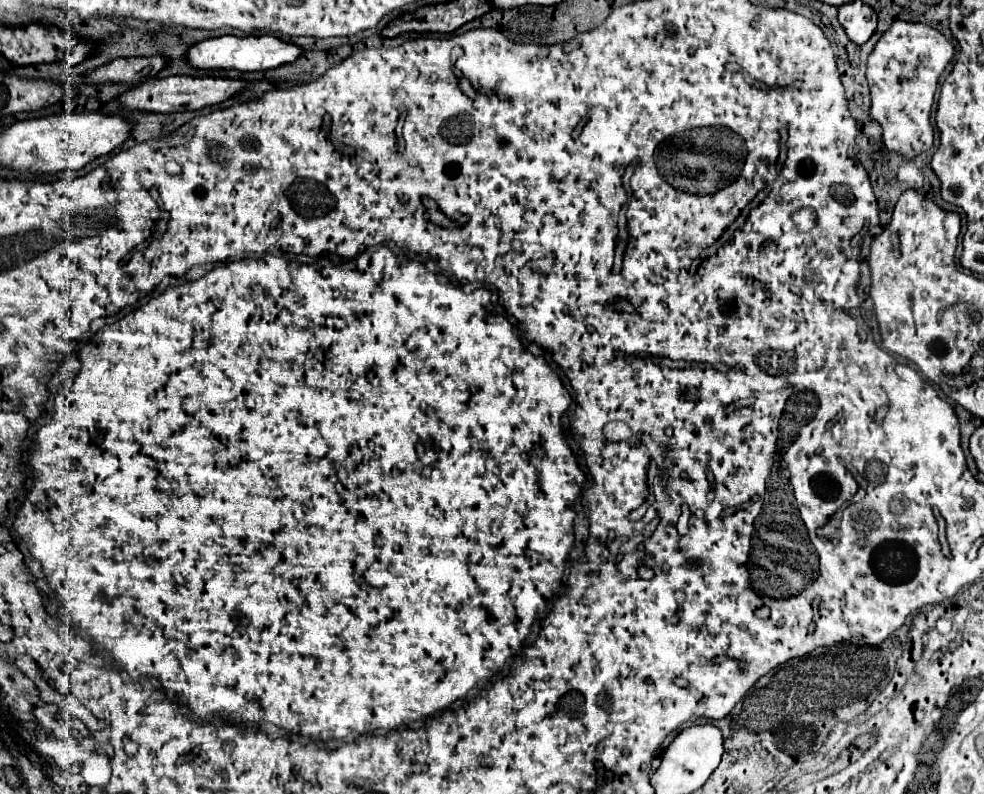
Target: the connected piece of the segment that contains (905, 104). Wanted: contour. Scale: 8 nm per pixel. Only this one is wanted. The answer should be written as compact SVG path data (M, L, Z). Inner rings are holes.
M895 21L877 41L867 61L867 81L871 89L871 117L883 127L883 143L889 151L899 151L907 159L931 149L933 125L931 107L939 75L945 71L955 49L943 33L925 23Z

